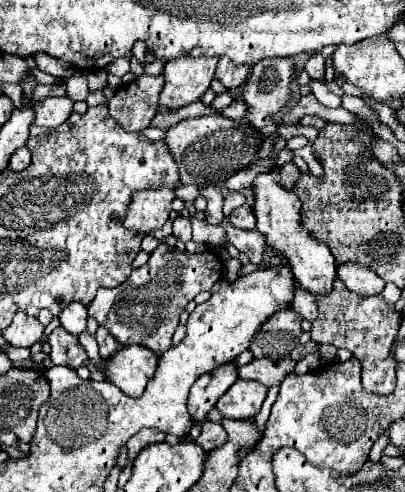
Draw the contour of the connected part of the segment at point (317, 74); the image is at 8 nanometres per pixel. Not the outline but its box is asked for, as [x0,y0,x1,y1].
[305,54,325,82]

